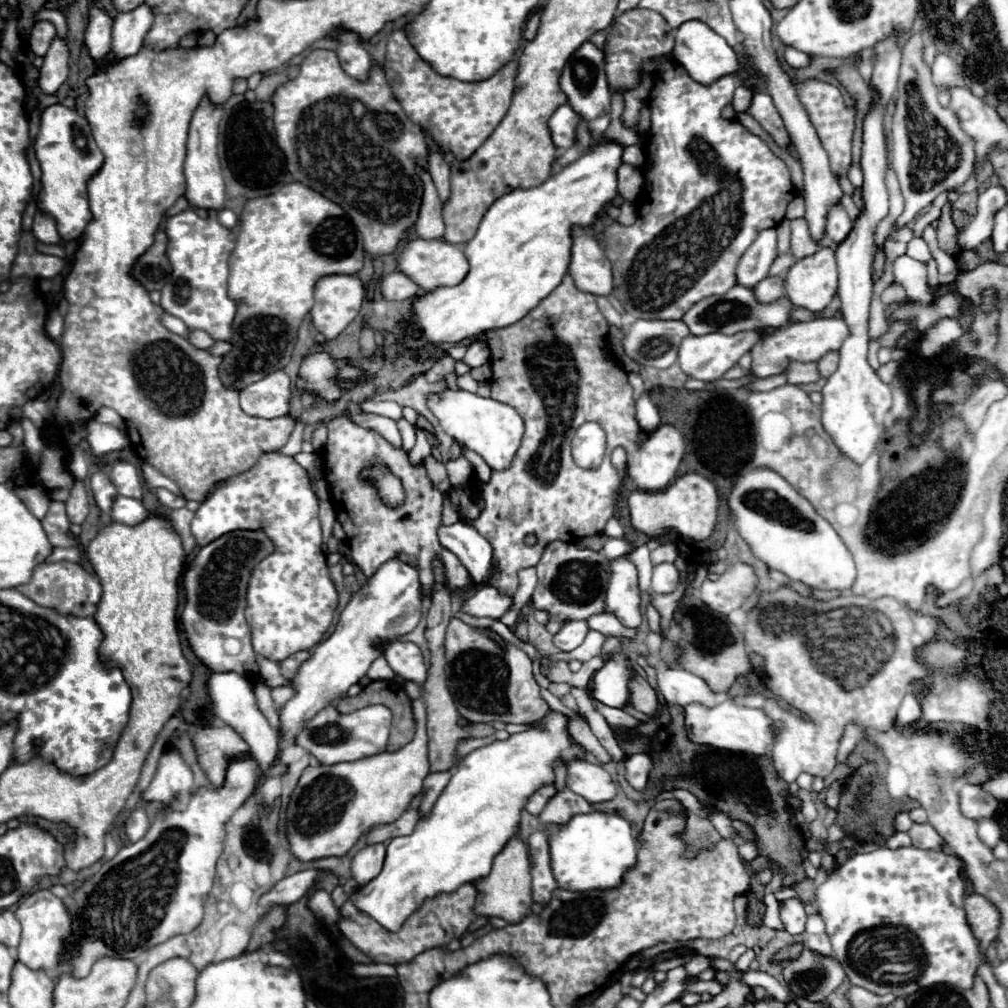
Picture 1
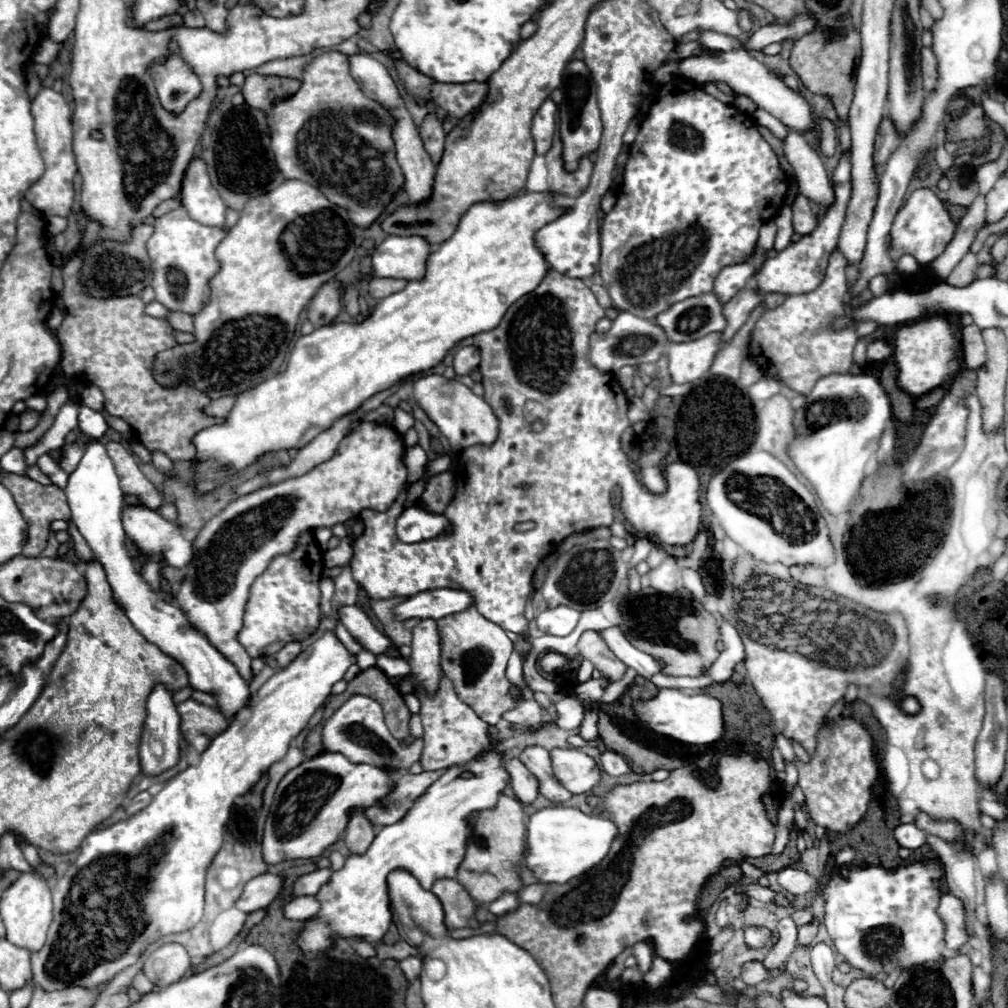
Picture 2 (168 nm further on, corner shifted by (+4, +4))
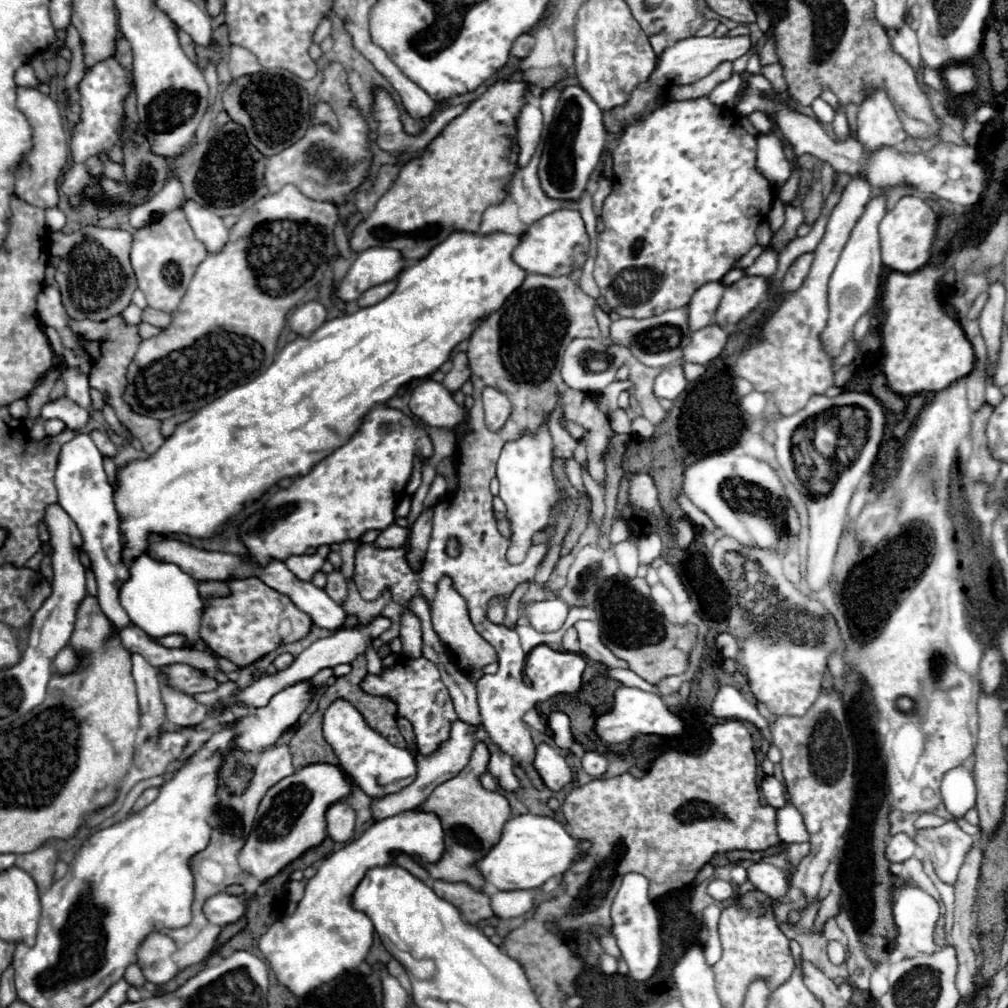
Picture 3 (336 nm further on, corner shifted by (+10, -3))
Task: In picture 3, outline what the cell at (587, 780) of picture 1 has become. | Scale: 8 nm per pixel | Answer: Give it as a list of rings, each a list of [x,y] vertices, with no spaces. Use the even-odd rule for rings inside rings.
[[[539,744],[535,752],[535,770],[553,792],[561,792],[573,780],[573,770],[561,752],[549,744]]]

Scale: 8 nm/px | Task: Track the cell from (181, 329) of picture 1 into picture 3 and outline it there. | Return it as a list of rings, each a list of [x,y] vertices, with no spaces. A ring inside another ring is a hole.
[[[135,304],[127,306],[127,308],[121,312],[121,316],[127,320],[127,324],[139,324],[139,322],[141,322],[141,314],[143,314],[143,310],[137,308]]]

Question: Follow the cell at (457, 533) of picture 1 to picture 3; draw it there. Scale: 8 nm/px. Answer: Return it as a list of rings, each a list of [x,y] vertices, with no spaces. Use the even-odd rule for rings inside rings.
[[[391,524],[381,532],[381,536],[375,540],[379,548],[401,548],[409,542],[409,530],[401,528],[397,524]]]

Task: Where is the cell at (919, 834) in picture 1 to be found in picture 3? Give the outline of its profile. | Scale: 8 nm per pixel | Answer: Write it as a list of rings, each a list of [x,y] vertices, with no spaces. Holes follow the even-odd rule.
[[[895,834],[887,842],[887,858],[889,862],[905,862],[915,854],[917,844],[907,834]]]

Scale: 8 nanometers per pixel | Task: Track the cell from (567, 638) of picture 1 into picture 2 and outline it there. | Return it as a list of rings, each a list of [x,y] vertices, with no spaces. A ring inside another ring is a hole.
[[[557,605],[553,609],[545,609],[535,617],[539,631],[551,635],[569,635],[579,621],[579,611],[569,609],[567,605]]]

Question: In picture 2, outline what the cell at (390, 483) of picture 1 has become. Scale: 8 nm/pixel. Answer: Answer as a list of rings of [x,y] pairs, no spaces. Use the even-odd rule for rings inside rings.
[[[359,421],[359,425],[343,437],[329,461],[313,467],[305,475],[239,497],[199,531],[195,557],[185,571],[185,581],[177,593],[177,605],[185,611],[191,625],[203,631],[237,667],[245,681],[253,679],[251,657],[235,635],[243,627],[243,609],[255,577],[267,569],[273,557],[291,553],[301,533],[315,533],[319,527],[331,529],[337,523],[359,517],[365,509],[387,511],[407,483],[403,457],[405,443],[395,427]]]

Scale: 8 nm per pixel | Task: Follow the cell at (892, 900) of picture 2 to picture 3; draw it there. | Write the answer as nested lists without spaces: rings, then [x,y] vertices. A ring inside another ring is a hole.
[[[757,862],[753,864],[749,870],[749,882],[765,892],[767,896],[771,896],[773,900],[779,900],[783,898],[789,888],[791,888],[791,878],[785,870],[773,866],[773,864],[767,864],[767,862]]]

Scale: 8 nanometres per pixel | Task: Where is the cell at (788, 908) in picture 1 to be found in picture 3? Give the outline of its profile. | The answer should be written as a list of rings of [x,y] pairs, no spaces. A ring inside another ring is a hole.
[[[713,880],[707,890],[709,890],[709,894],[711,894],[717,902],[725,902],[727,898],[733,896],[733,886],[731,886],[731,882],[723,882],[723,880]]]

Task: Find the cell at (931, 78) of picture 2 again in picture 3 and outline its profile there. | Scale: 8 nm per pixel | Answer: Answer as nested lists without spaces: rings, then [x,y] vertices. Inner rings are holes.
[[[905,24],[897,34],[895,34],[895,40],[893,40],[893,50],[903,56],[913,70],[919,70],[921,68],[921,58],[919,58],[919,44],[917,44],[917,36],[915,32],[911,30],[909,24]]]

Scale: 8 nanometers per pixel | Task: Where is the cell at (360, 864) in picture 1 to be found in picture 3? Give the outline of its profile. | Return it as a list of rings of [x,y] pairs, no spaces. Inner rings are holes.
[[[347,802],[333,804],[327,810],[327,834],[335,842],[349,842],[355,832],[355,812]]]

